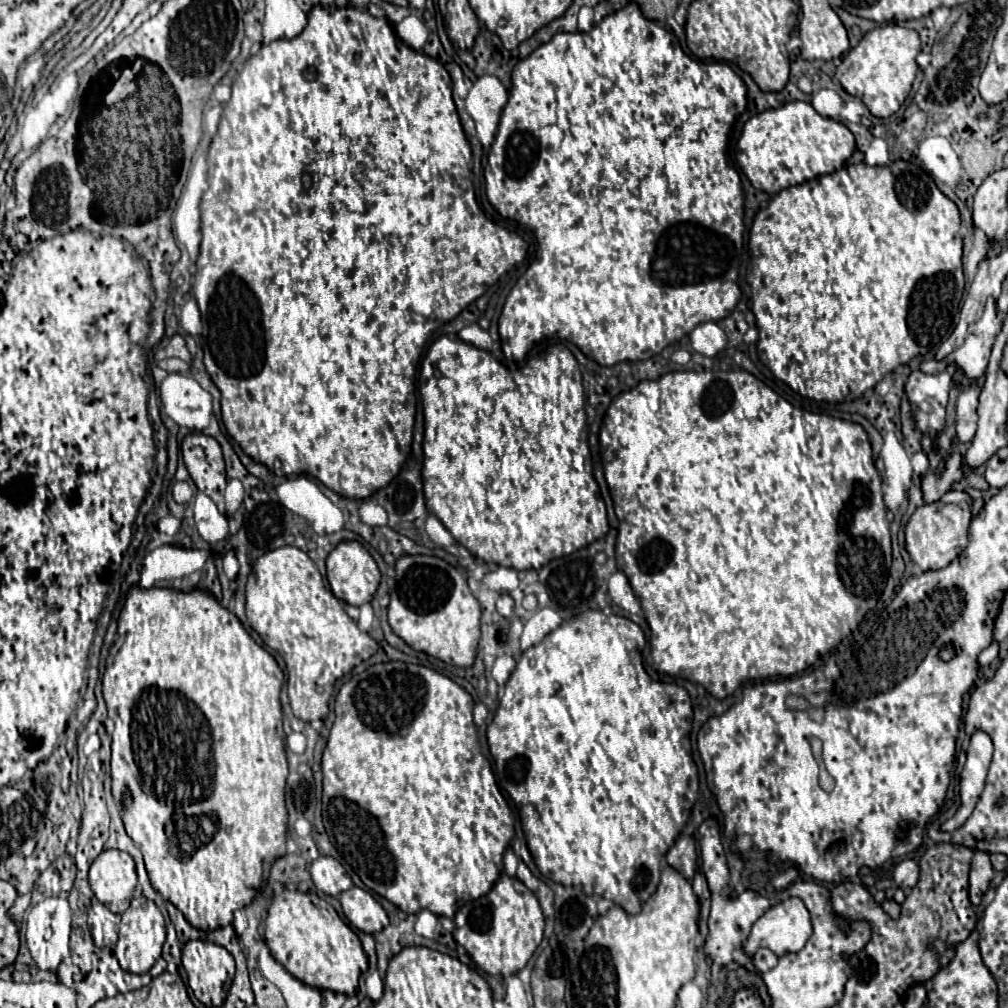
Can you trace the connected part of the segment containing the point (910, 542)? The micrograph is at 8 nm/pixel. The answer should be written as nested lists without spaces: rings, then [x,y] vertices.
[[[947,491],[939,501],[921,505],[905,525],[905,549],[921,571],[939,571],[947,567],[965,547],[971,523],[971,497],[961,491]]]

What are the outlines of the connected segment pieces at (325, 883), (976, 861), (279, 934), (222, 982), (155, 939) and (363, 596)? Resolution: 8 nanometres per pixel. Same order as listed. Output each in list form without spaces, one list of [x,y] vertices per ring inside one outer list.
[[[321,855],[319,859],[311,863],[311,877],[319,891],[323,891],[325,895],[333,895],[333,897],[347,891],[353,885],[343,865],[337,859],[327,857],[327,855]]]
[[[975,851],[975,857],[971,861],[971,873],[969,873],[969,899],[973,905],[981,903],[983,893],[987,891],[995,871],[989,861],[989,853]]]
[[[283,891],[275,895],[265,917],[265,943],[271,955],[299,981],[351,995],[357,989],[361,973],[367,971],[367,955],[353,929],[337,911],[315,893]]]
[[[203,939],[187,941],[183,945],[181,953],[183,953],[183,967],[187,971],[187,981],[195,993],[195,997],[207,1007],[213,1007],[213,1005],[219,1007],[225,1001],[231,979],[235,975],[235,961],[231,959],[231,953],[225,947],[219,947],[217,943],[203,941]]]
[[[143,895],[131,901],[131,907],[121,915],[119,938],[115,945],[115,957],[119,965],[129,973],[147,973],[161,957],[161,947],[166,940],[166,922],[157,905]]]
[[[341,541],[327,557],[327,579],[337,599],[343,599],[349,605],[363,605],[369,603],[375,595],[381,581],[381,573],[377,569],[377,563],[361,543]]]

